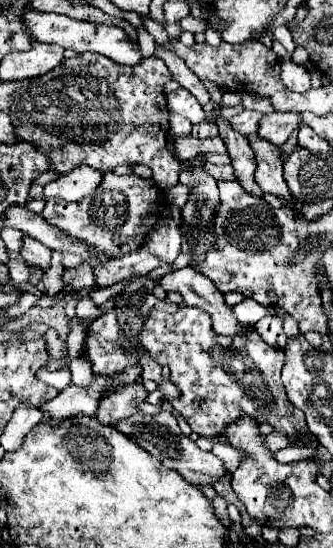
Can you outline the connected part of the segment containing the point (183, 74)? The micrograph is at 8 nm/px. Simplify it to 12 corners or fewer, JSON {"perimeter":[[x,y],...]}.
{"perimeter":[[155,51],[173,79],[205,101],[203,81],[169,51]]}

